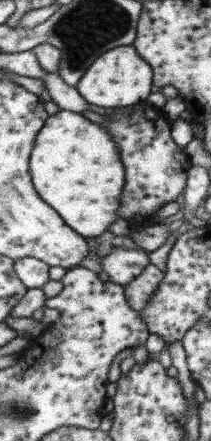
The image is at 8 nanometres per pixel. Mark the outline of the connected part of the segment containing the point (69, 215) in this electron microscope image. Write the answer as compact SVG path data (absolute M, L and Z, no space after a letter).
M58 110L36 134L28 170L40 198L48 202L77 234L89 239L108 231L116 222L124 190L124 166L112 135L82 114Z

